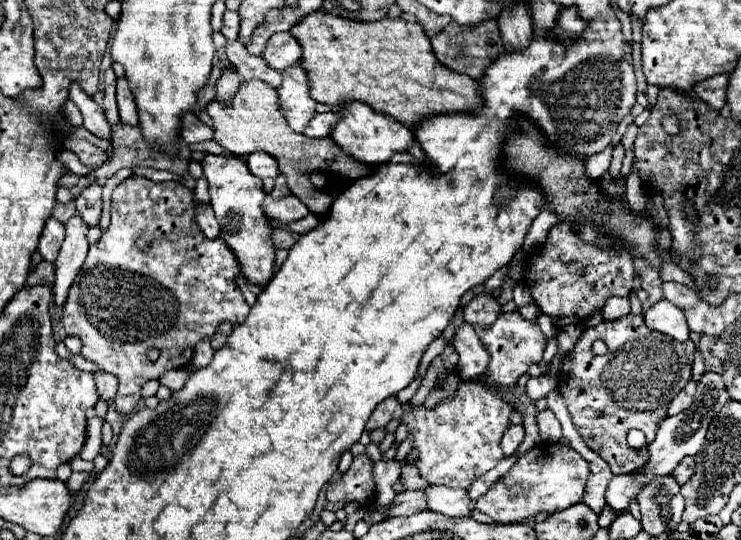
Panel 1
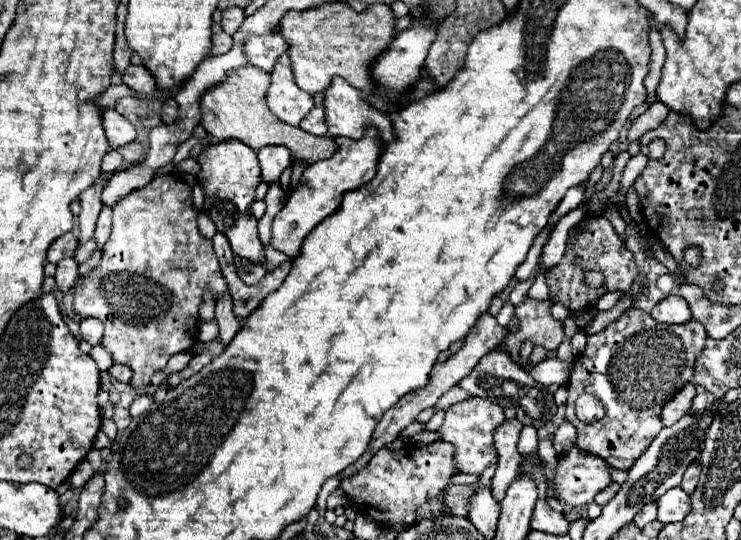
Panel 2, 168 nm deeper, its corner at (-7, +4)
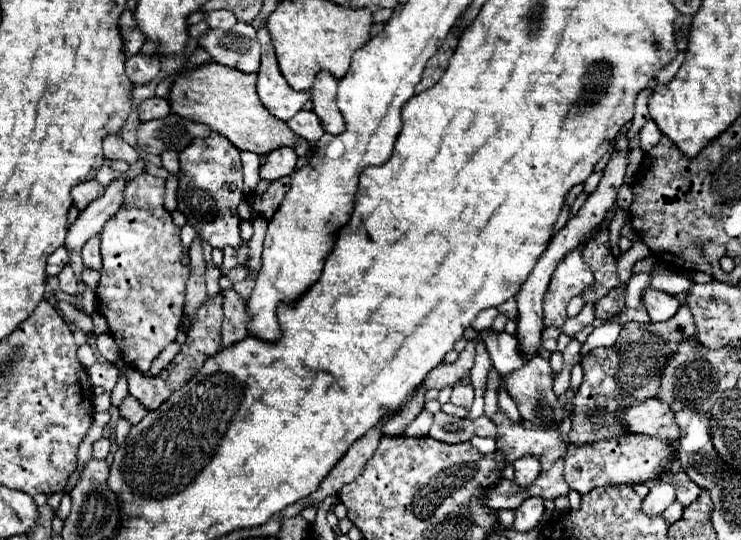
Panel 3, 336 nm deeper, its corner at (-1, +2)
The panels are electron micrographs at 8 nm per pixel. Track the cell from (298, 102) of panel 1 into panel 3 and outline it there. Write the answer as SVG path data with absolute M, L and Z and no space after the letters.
M266 22L258 28L258 42L262 44L262 62L260 62L260 70L258 70L258 96L272 116L276 116L280 120L290 120L296 112L302 110L302 106L310 98L310 94L296 92L284 80L284 76L278 68L272 36L266 28Z

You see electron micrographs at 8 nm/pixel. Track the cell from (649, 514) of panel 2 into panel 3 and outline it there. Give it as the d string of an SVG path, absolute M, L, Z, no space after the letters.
M658 482L652 486L650 494L642 500L642 512L648 516L660 516L662 510L666 510L674 500L676 496L670 482Z

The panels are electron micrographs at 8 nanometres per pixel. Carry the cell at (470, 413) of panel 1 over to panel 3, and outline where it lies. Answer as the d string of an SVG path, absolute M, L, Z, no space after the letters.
M580 248L572 250L562 264L558 264L554 278L544 294L544 326L560 328L566 322L568 302L594 286L594 274L584 266Z

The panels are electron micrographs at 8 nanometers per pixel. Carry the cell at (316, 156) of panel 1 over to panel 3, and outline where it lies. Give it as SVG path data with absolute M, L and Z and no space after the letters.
M210 62L178 76L170 90L170 106L182 118L206 124L212 132L226 136L238 150L267 155L272 150L290 146L298 156L310 154L310 144L288 130L288 124L272 118L256 94L256 74L244 74L218 62Z

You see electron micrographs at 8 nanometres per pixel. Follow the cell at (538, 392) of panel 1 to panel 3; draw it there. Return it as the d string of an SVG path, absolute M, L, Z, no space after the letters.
M482 330L480 334L486 340L486 348L490 352L492 366L500 374L514 372L514 370L518 370L518 368L522 368L522 366L526 366L530 362L530 358L522 352L518 338L512 338L506 332L496 334L496 332L490 332L490 330Z

